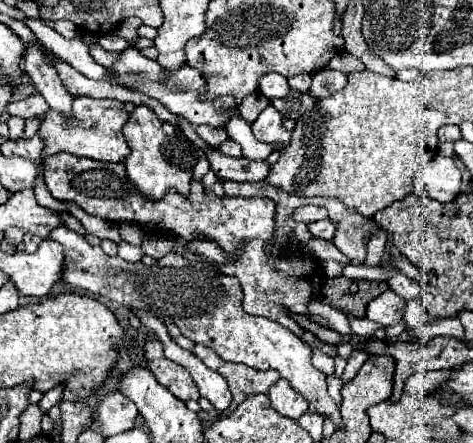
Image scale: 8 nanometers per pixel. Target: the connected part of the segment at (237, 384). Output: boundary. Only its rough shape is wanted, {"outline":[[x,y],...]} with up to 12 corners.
{"outline":[[196,344],[192,352],[226,378],[234,412],[252,394],[266,394],[278,382],[276,370],[262,372],[226,362]]}

